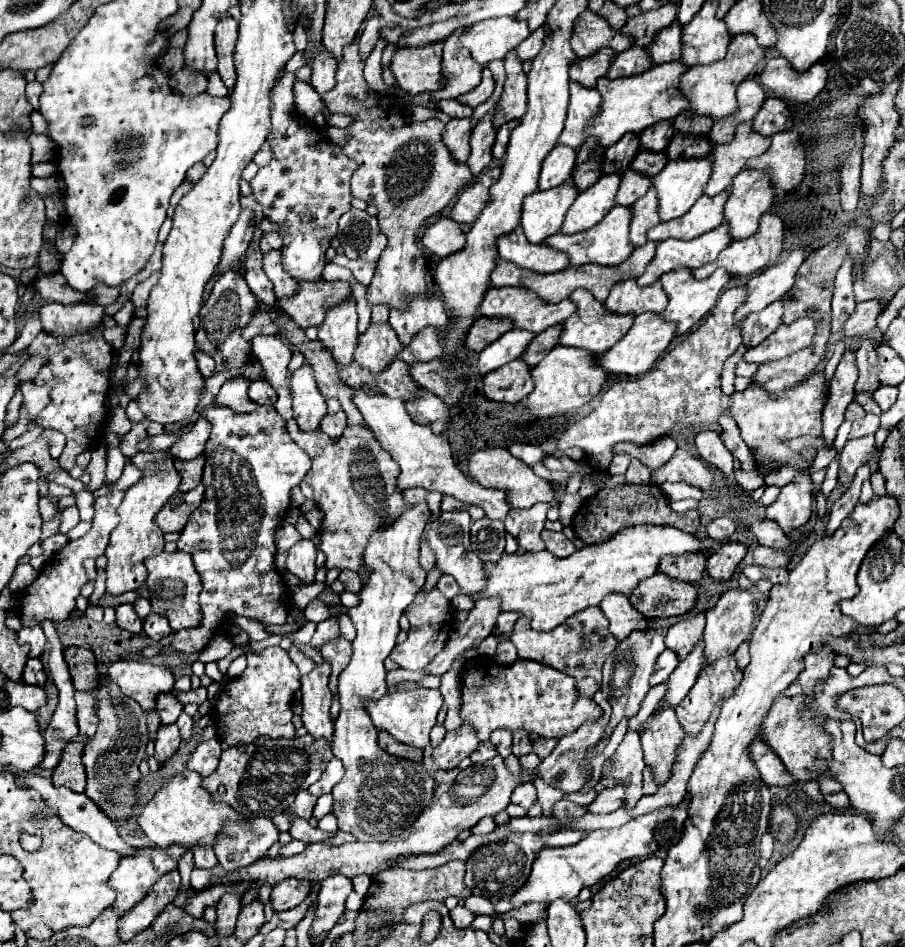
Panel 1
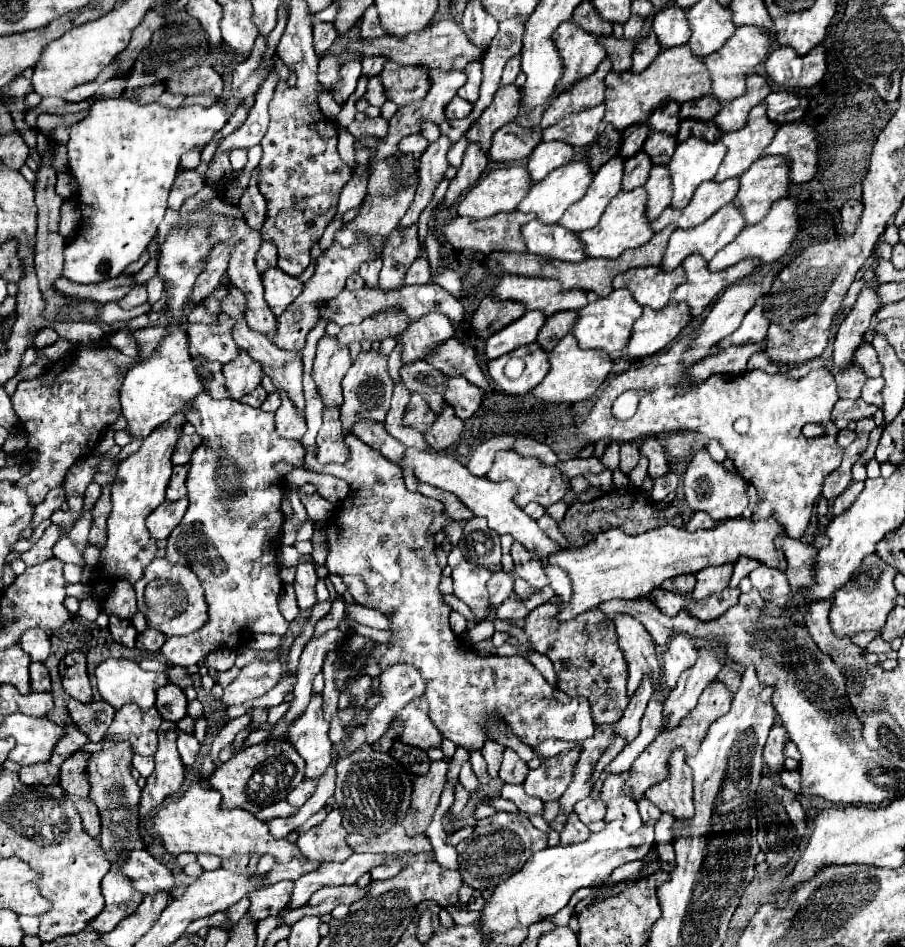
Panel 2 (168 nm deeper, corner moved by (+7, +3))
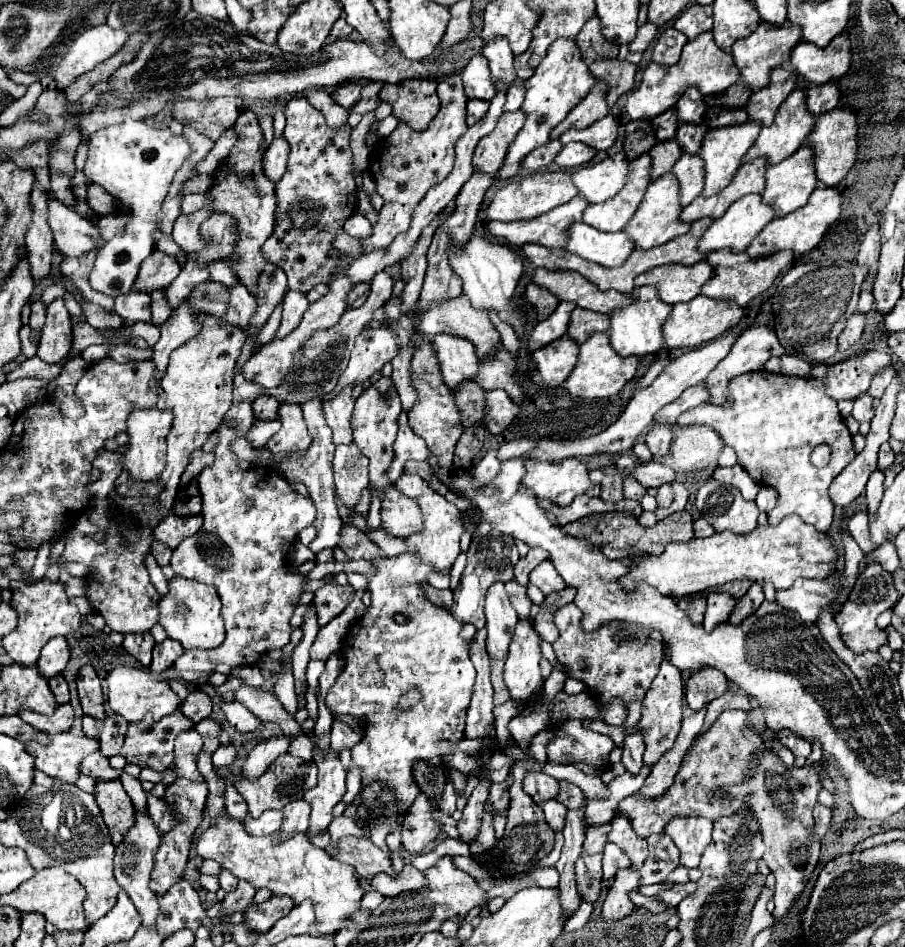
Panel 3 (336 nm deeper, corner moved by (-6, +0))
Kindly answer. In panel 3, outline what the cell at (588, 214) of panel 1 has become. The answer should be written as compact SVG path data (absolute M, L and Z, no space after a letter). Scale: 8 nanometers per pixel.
M642 154L640 158L632 160L628 182L624 184L624 188L614 198L602 204L590 204L582 214L582 222L602 232L622 230L622 226L626 226L626 222L634 216L634 210L638 210L642 194L650 184L648 170L650 170L648 154Z

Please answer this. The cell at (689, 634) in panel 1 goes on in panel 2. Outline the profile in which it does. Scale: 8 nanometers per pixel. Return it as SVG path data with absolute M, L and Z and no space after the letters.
M675 635L669 645L667 651L663 653L663 681L669 689L673 689L677 685L679 675L693 667L693 663L697 661L697 649L695 649L695 641L689 639L687 635Z

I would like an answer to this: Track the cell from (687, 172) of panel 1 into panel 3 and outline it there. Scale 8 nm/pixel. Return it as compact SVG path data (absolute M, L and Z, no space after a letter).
M746 122L746 126L710 130L704 136L702 150L698 154L704 160L702 196L716 196L728 186L730 178L740 168L742 156L754 144L758 132L758 122Z

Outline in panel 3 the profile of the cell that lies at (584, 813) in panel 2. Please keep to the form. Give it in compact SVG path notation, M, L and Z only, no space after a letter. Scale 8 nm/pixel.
M604 822L604 824L598 824L598 826L590 826L588 832L586 832L584 850L586 850L586 852L602 852L610 828L612 828L610 822Z

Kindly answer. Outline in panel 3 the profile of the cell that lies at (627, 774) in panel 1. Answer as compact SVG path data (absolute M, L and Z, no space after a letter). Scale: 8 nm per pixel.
M618 814L618 818L612 820L612 830L608 834L608 840L618 844L628 854L634 868L640 868L644 858L648 856L648 840L640 838L634 832L630 818L626 814Z

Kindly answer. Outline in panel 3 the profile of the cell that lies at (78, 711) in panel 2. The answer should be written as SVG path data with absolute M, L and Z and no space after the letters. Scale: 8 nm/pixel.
M118 714L106 716L104 720L92 718L92 716L84 716L82 718L82 726L84 726L84 734L88 738L96 738L100 742L100 754L110 758L114 754L118 754L122 742L124 742L124 734L126 734L126 720Z

